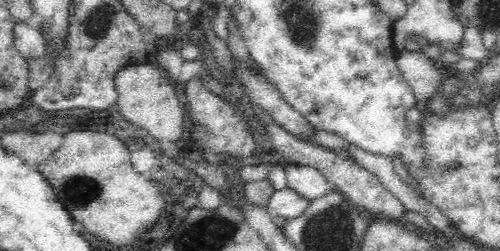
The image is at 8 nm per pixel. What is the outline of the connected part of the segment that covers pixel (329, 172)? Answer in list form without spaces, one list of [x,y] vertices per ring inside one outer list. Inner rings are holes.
[[[257,121],[263,127],[265,135],[272,139],[274,143],[274,150],[284,157],[291,159],[291,163],[317,168],[327,179],[333,189],[342,194],[344,200],[359,207],[364,207],[371,213],[382,213],[391,220],[403,221],[404,212],[406,208],[399,202],[397,197],[394,197],[380,182],[376,175],[361,167],[351,157],[339,155],[339,153],[318,146],[314,142],[305,142],[299,138],[287,133],[279,124],[273,122]]]

